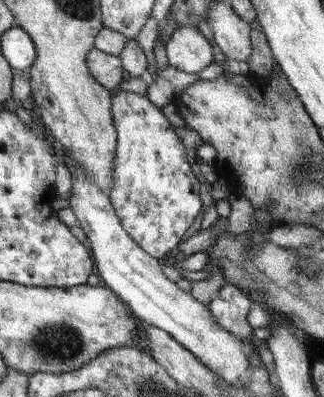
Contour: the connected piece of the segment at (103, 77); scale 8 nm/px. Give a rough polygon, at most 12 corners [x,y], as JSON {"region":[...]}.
{"region":[[91,49],[87,66],[109,90],[123,81],[118,57]]}

